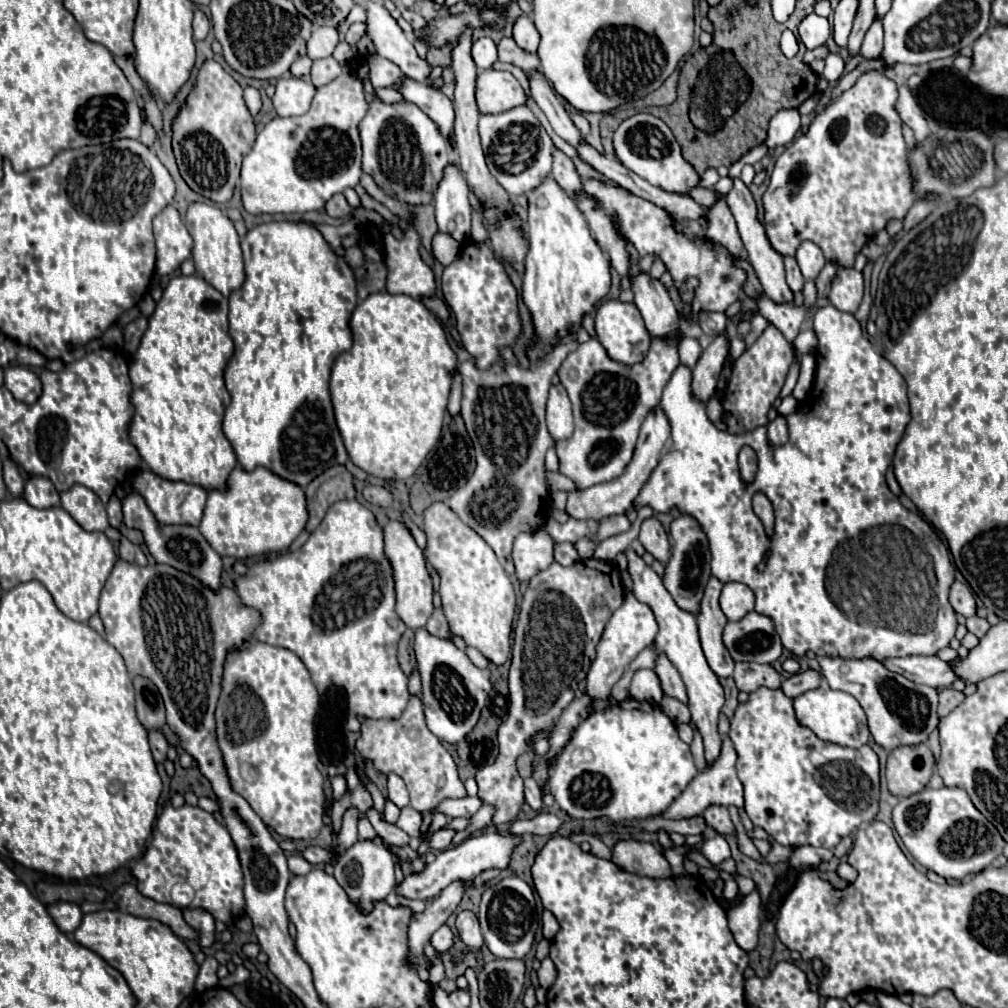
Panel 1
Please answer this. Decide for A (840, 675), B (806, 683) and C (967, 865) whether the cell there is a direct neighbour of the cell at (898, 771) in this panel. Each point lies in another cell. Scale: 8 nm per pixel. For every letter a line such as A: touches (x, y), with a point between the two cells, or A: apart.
A: touches (908, 745)
B: apart
C: touches (914, 794)

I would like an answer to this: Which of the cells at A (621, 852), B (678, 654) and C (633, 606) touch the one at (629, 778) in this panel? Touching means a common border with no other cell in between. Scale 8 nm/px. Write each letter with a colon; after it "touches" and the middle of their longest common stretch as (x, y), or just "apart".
A: apart
B: touches (621, 701)
C: touches (601, 709)

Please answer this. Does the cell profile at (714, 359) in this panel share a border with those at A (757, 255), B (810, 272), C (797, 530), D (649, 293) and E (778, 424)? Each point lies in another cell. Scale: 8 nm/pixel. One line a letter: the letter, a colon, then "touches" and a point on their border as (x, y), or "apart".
A: apart
B: apart
C: touches (692, 390)
D: apart
E: apart

